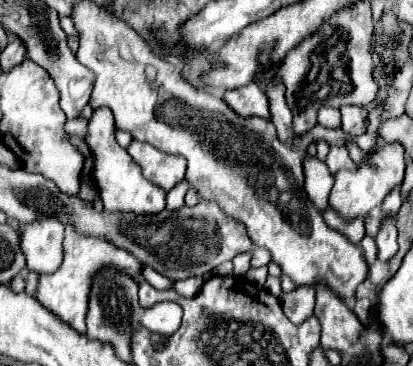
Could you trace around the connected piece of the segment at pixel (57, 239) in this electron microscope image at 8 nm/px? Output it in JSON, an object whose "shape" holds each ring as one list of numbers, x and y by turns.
{"shape":[[58,218,34,220,18,226,20,248,26,264,36,274,54,272,62,262,64,224]]}

